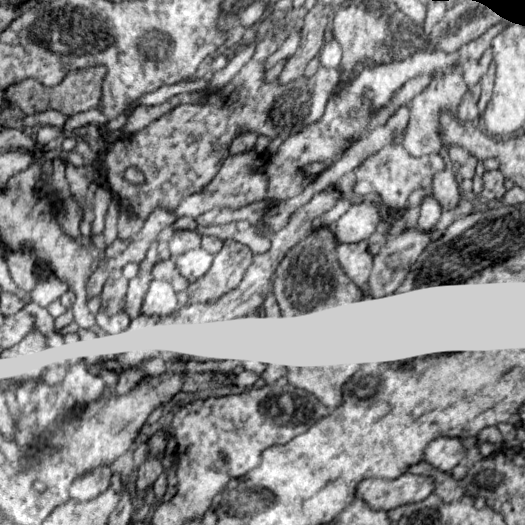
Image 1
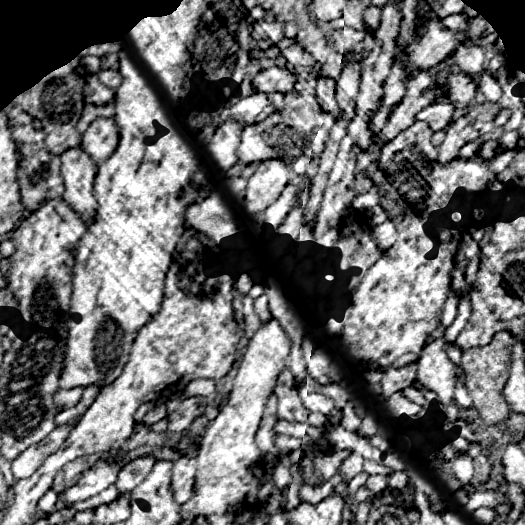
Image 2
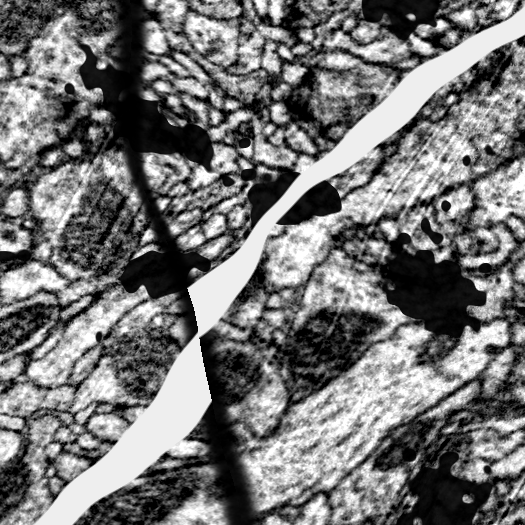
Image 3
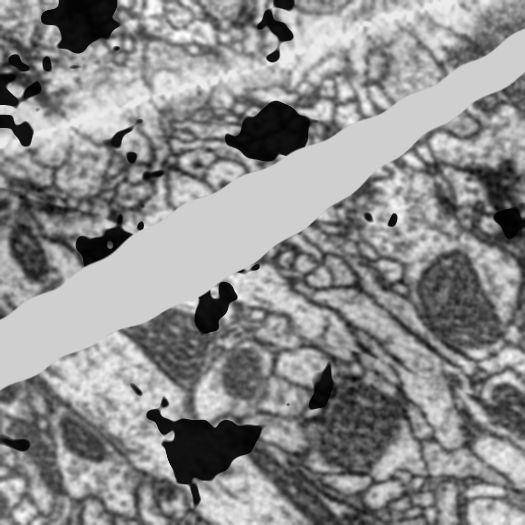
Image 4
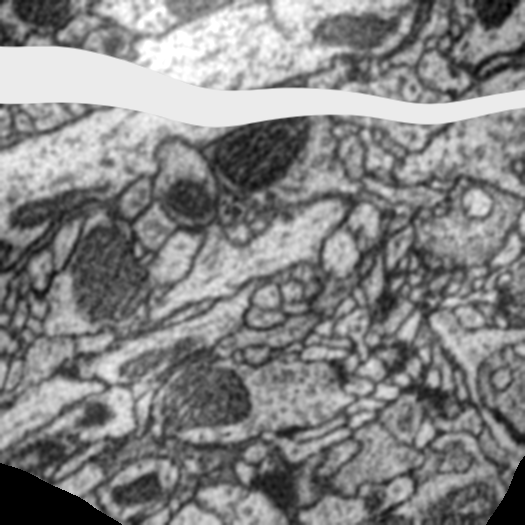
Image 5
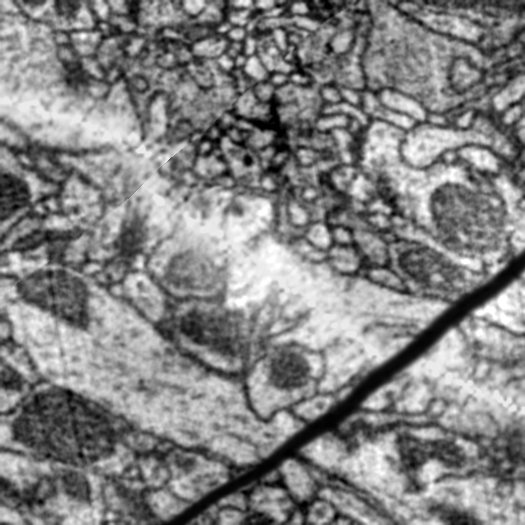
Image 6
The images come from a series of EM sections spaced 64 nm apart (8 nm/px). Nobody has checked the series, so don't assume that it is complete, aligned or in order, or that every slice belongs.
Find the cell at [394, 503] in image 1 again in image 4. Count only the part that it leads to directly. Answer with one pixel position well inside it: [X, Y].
[151, 519]

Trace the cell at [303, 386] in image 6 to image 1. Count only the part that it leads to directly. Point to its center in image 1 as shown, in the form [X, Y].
[316, 298]

